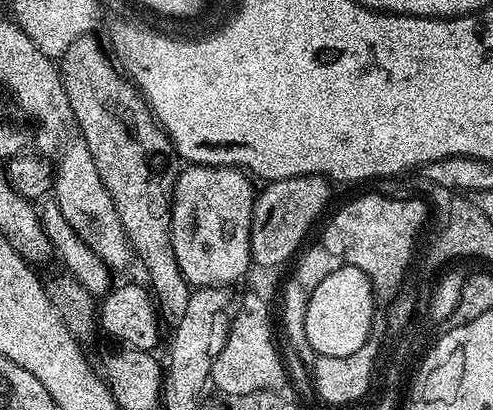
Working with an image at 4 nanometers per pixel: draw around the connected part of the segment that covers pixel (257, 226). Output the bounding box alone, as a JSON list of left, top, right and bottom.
[251,176,332,268]

